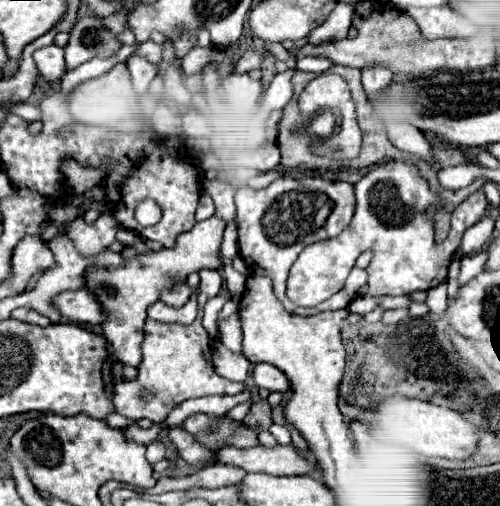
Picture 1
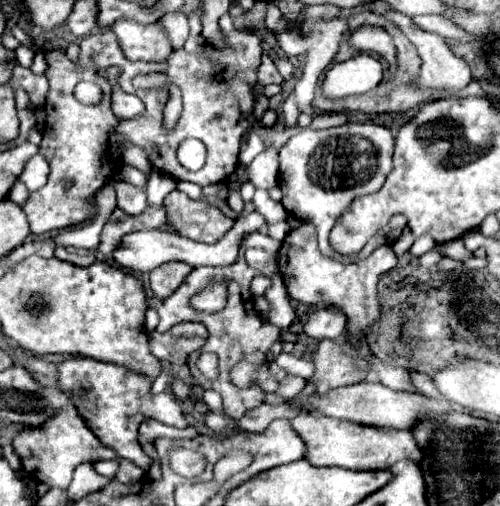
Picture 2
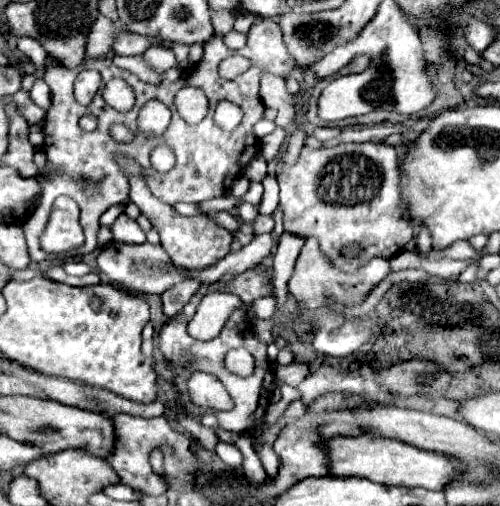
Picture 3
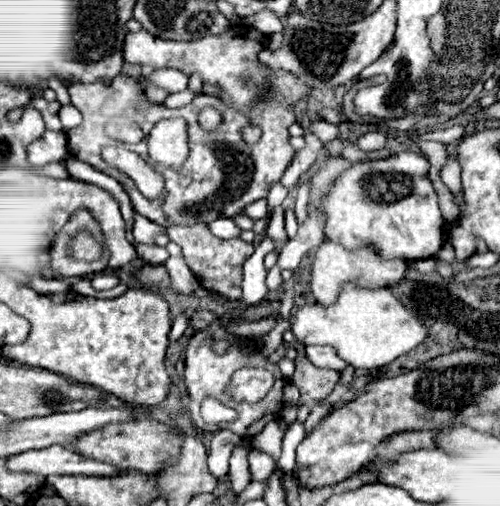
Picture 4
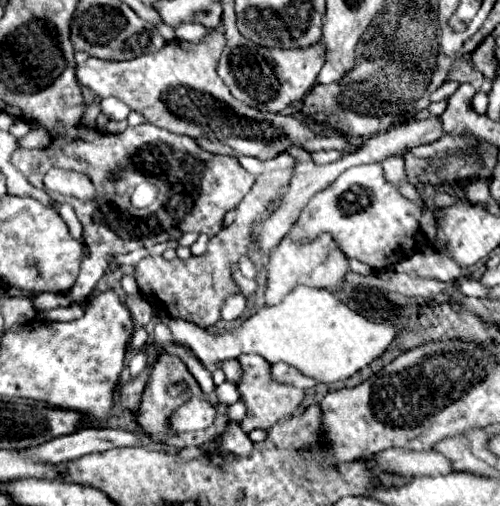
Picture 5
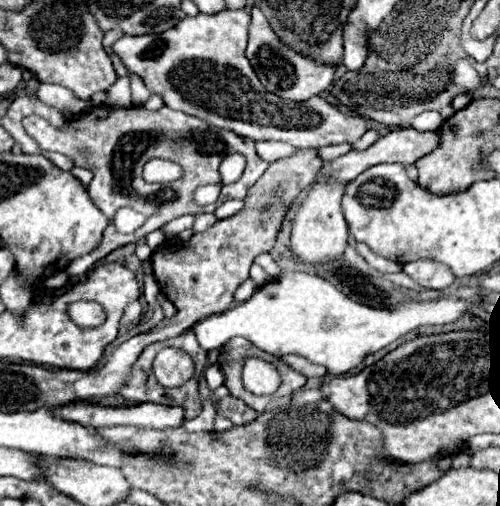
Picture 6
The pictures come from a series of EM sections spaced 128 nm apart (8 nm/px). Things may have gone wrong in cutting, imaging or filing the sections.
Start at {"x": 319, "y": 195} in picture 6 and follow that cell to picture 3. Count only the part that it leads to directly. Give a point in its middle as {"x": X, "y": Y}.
{"x": 315, "y": 280}

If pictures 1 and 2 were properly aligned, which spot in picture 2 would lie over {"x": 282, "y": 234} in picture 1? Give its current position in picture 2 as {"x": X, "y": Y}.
{"x": 320, "y": 181}

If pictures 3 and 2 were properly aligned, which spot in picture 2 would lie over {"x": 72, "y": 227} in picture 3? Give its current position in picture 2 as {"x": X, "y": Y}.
{"x": 75, "y": 203}

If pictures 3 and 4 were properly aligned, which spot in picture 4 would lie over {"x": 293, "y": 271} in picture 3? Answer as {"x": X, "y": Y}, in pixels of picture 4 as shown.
{"x": 312, "y": 283}

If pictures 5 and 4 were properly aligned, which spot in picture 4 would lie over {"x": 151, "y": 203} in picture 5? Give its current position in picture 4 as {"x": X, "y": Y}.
{"x": 205, "y": 180}

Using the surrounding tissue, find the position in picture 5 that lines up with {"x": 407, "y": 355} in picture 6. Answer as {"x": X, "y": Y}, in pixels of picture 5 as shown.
{"x": 410, "y": 354}

